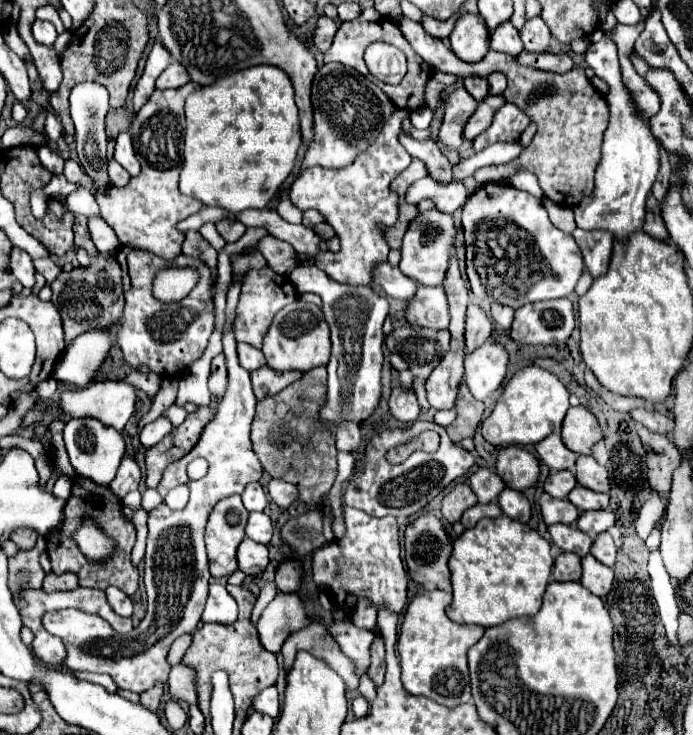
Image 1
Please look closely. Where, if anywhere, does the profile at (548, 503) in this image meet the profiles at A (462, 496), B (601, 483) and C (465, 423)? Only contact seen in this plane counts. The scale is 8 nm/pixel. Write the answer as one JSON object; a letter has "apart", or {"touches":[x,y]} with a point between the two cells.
{"A":"apart","B":"apart","C":"apart"}

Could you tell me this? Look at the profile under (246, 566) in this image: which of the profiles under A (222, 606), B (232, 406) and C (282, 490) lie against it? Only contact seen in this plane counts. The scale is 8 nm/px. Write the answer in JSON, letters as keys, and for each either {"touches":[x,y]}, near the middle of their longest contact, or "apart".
{"A":"apart","B":"apart","C":"apart"}

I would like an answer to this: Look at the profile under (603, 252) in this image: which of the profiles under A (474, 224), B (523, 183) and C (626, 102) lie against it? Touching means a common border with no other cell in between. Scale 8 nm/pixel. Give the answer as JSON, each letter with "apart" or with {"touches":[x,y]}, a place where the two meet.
{"A":{"touches":[579,249]},"B":"apart","C":{"touches":[596,230]}}

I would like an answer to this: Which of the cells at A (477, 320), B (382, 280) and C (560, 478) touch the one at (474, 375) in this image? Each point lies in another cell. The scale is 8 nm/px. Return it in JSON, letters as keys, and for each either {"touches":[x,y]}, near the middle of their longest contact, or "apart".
{"A":{"touches":[478,347]},"B":"apart","C":"apart"}

